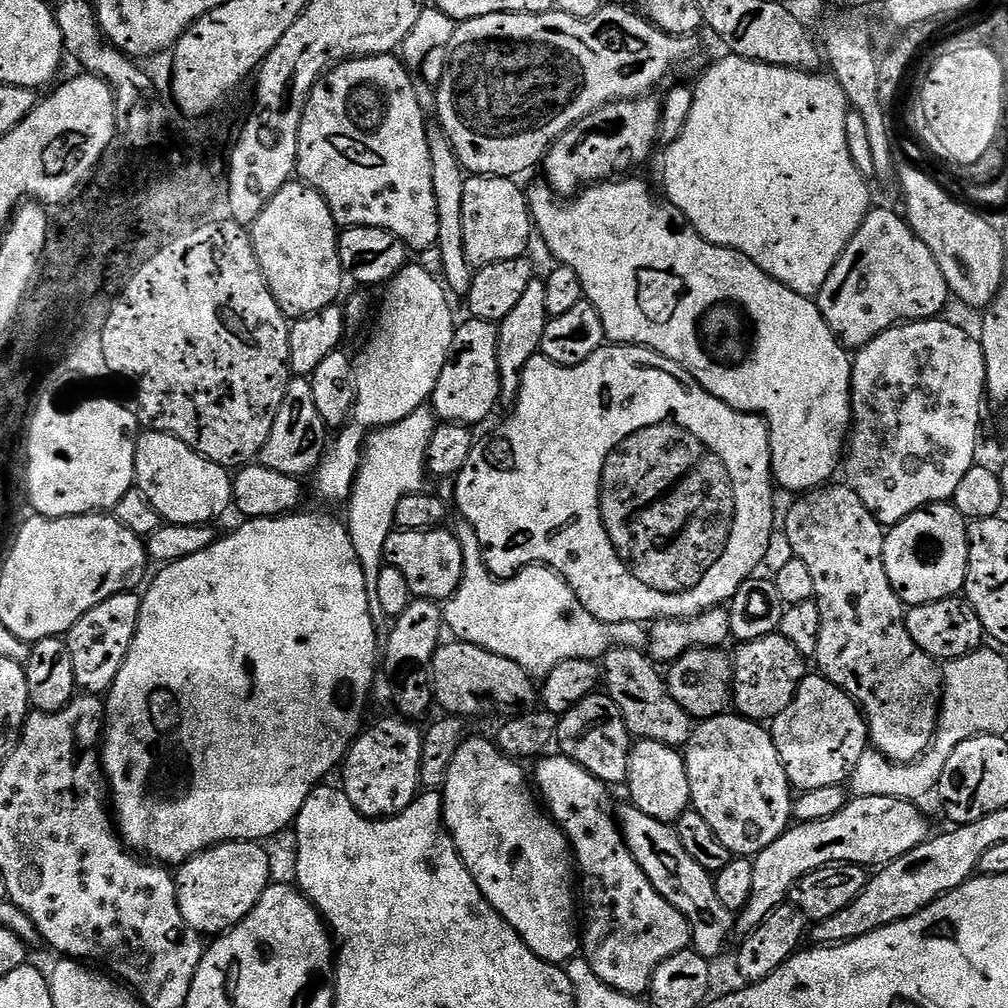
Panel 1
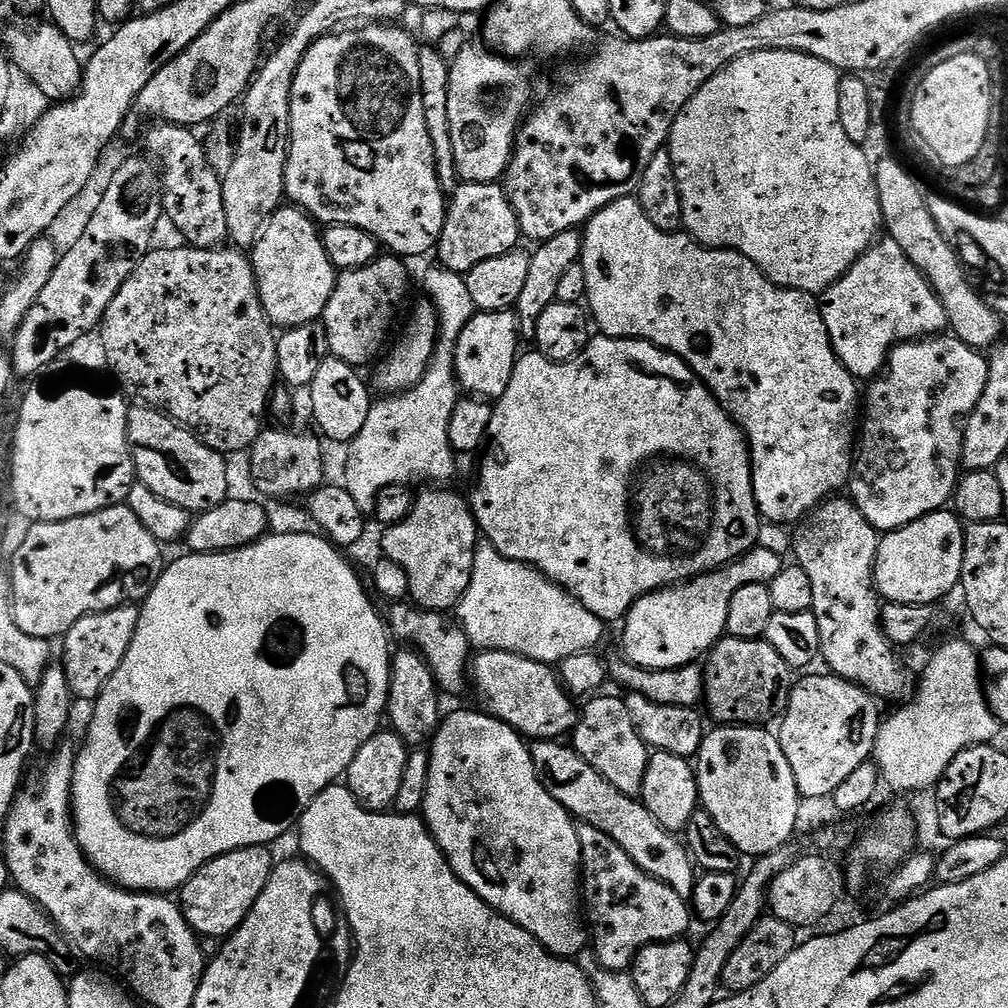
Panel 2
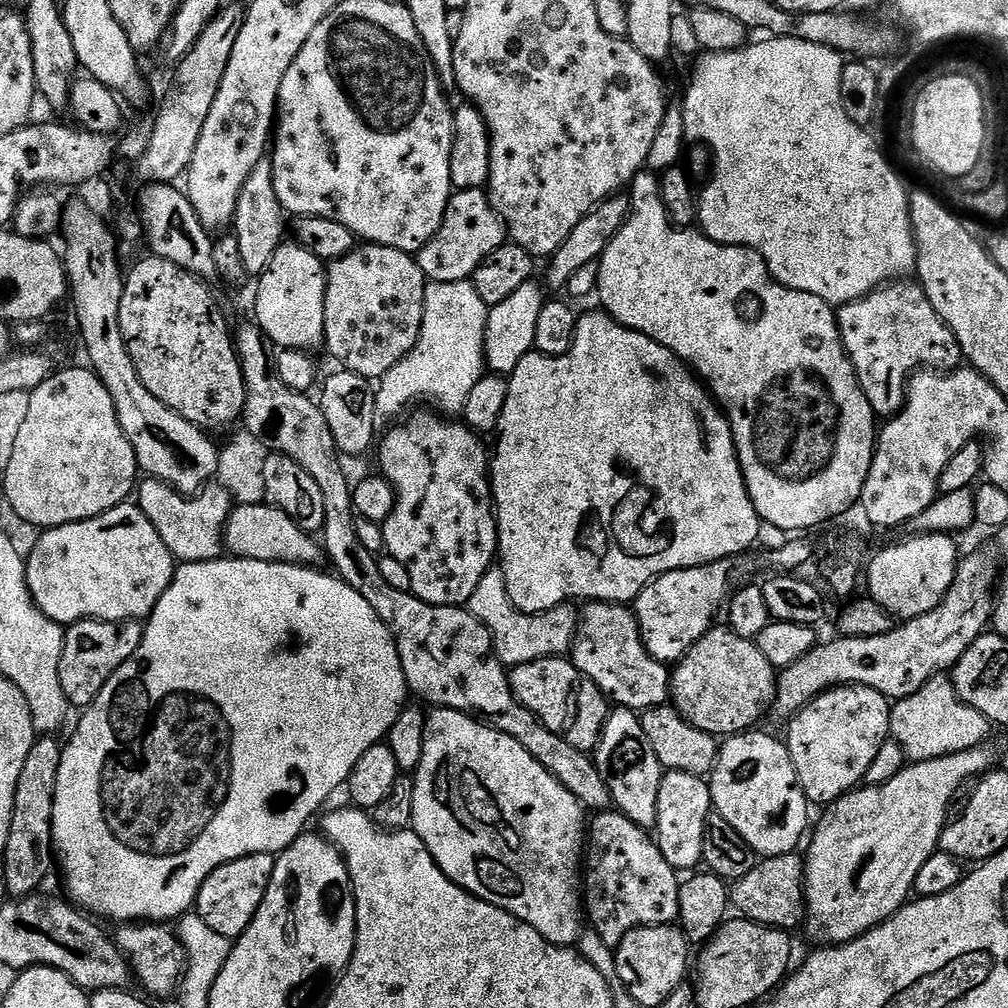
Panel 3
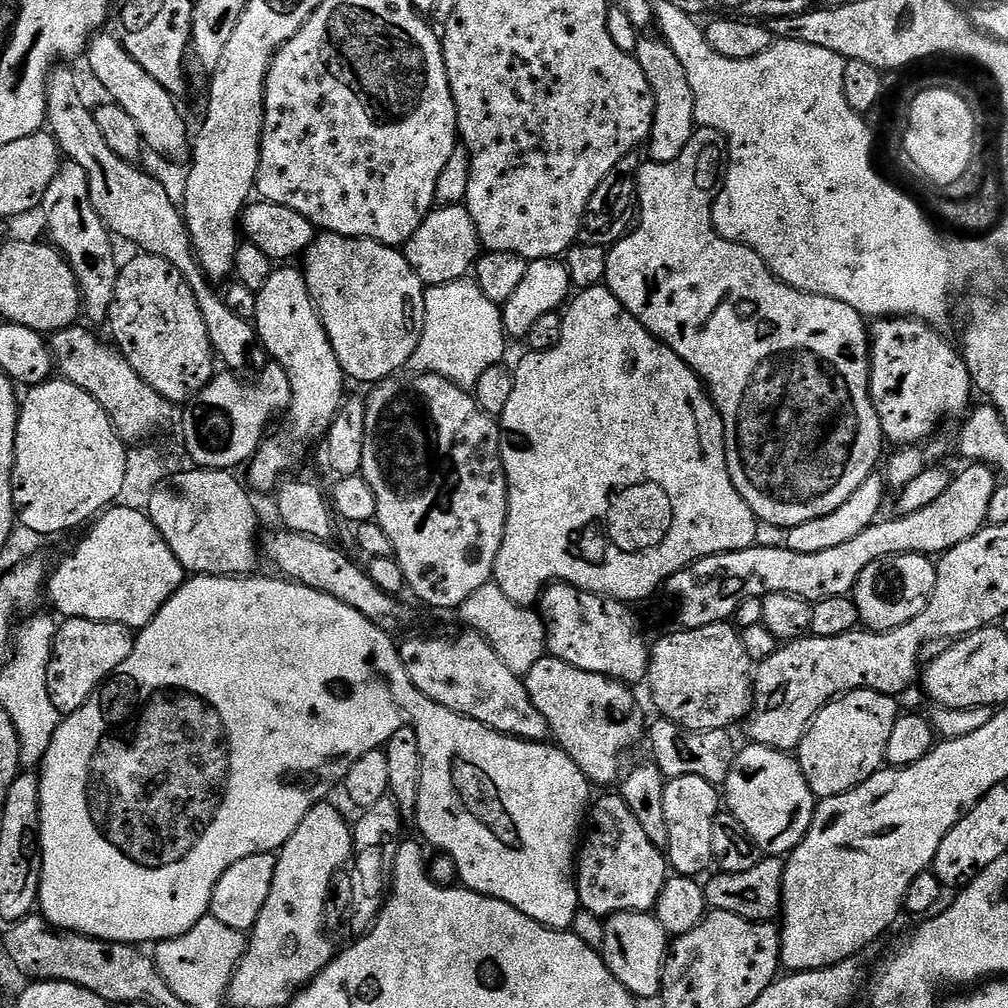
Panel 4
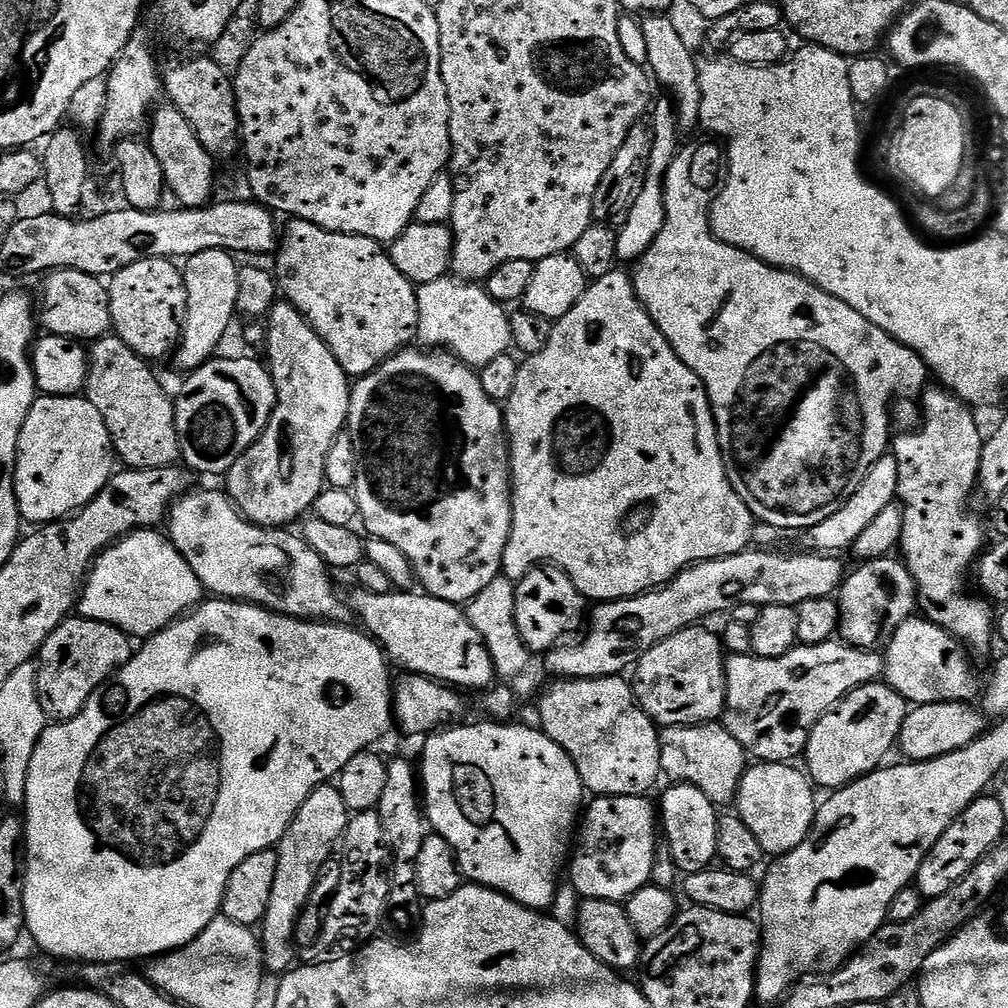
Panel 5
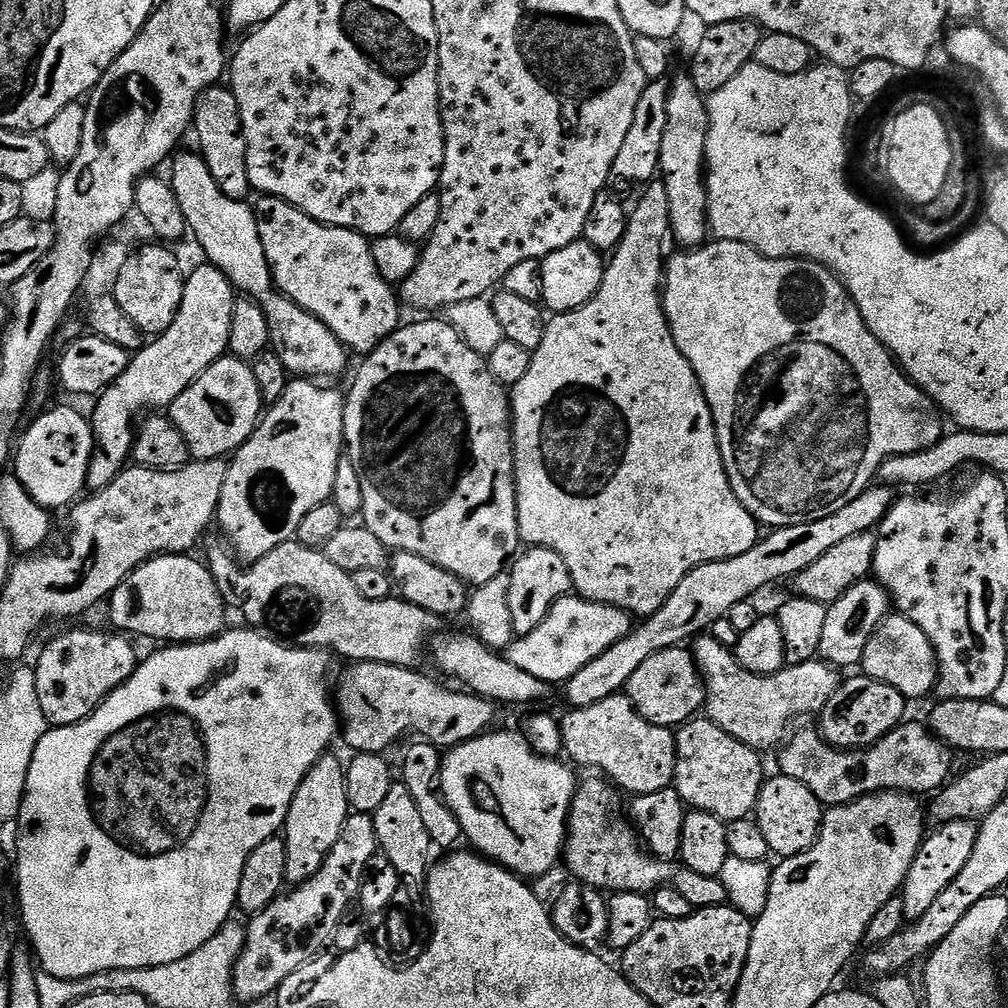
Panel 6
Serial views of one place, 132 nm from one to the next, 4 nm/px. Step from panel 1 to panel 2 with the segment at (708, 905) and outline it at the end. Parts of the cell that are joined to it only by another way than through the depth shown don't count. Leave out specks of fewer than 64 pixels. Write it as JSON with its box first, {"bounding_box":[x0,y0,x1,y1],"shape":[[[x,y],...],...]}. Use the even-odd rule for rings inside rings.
{"bounding_box":[531,740,698,897],"shape":[[[537,740],[531,745],[531,750],[538,782],[546,786],[554,802],[562,805],[580,824],[594,826],[594,830],[602,830],[602,834],[614,838],[614,842],[618,842],[618,846],[622,846],[622,850],[626,850],[626,854],[630,854],[632,861],[648,876],[670,886],[674,894],[691,897],[696,889],[698,872],[691,852],[677,833],[664,829],[637,797],[622,794],[618,786],[606,782],[606,778],[602,778],[602,774],[598,774],[598,770],[594,770],[594,766],[590,766],[590,762],[567,743]]]}

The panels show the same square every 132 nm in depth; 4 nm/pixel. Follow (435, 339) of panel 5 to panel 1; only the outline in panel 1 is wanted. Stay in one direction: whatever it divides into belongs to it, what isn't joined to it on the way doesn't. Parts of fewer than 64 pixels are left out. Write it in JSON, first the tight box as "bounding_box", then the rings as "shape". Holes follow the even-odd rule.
{"bounding_box":[346,406,437,590],"shape":[[[425,406],[402,418],[402,422],[394,422],[367,433],[356,484],[346,504],[346,523],[350,540],[354,542],[354,552],[358,554],[358,562],[366,574],[366,586],[369,590],[378,586],[378,574],[385,566],[384,547],[386,538],[390,538],[396,528],[398,502],[402,502],[402,498],[410,494],[425,491],[424,479],[429,479],[430,476],[430,438],[434,438],[437,423],[436,413],[431,407]]]}

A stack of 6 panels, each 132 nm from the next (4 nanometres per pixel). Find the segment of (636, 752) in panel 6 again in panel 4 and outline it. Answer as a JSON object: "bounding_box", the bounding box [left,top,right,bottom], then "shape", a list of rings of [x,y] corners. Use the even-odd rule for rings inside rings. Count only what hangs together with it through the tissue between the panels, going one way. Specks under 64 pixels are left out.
{"bounding_box":[523,654,646,786],"shape":[[[547,654],[534,662],[523,682],[530,702],[546,718],[551,739],[576,763],[585,778],[596,786],[615,785],[621,775],[620,759],[624,751],[646,736],[646,720],[644,724],[644,716],[632,693],[635,691],[621,681],[578,670]]]}

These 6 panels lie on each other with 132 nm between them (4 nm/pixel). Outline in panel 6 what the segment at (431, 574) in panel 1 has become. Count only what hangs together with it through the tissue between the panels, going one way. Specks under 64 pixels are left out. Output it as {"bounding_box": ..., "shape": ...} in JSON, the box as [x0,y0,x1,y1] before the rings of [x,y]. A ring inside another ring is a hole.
{"bounding_box":[344,319,522,586],"shape":[[[447,319],[420,320],[417,324],[405,323],[363,357],[364,365],[356,372],[352,389],[347,389],[344,402],[344,442],[346,458],[354,462],[358,478],[362,482],[364,511],[362,524],[384,544],[396,552],[418,554],[434,566],[450,570],[469,586],[490,582],[498,573],[509,567],[510,561],[521,551],[522,541],[518,530],[518,506],[516,505],[516,453],[512,447],[512,405],[509,389],[497,382],[490,374],[488,361],[482,354],[470,350],[470,346],[450,326]]]}

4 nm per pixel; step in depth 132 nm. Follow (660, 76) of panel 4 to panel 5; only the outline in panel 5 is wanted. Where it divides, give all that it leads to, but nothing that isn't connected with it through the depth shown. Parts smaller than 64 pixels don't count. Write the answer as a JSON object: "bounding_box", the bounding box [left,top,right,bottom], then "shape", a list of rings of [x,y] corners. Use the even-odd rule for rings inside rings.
{"bounding_box":[616,99,681,262],"shape":[[[657,99],[650,108],[650,127],[652,130],[652,145],[650,146],[650,162],[648,163],[648,177],[642,186],[642,194],[634,206],[630,206],[630,214],[626,222],[619,225],[616,237],[618,238],[617,261],[635,262],[640,259],[654,238],[658,238],[658,230],[662,230],[662,222],[666,222],[666,202],[664,201],[664,179],[670,170],[670,162],[674,162],[678,149],[681,147],[681,126],[676,120],[676,105],[671,99]]]}

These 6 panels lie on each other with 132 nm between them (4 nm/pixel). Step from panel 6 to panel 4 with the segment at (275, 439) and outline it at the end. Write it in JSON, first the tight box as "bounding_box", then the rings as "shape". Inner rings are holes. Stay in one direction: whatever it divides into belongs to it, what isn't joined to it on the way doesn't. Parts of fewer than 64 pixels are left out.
{"bounding_box":[246,266,346,493],"shape":[[[296,266],[277,267],[270,278],[266,278],[266,286],[256,293],[256,335],[265,353],[286,370],[290,378],[292,401],[286,409],[288,429],[284,436],[277,440],[265,439],[246,465],[246,484],[253,493],[271,493],[303,458],[304,447],[327,437],[328,428],[346,399],[346,377],[334,354],[334,346],[330,346],[330,338],[316,311],[316,304],[308,293],[301,269],[292,267]]]}

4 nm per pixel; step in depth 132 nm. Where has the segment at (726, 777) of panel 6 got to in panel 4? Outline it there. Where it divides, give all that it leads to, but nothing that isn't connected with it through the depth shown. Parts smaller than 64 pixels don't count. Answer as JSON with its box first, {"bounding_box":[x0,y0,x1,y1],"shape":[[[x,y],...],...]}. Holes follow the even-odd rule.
{"bounding_box":[646,718,732,785],"shape":[[[663,718],[651,721],[646,732],[647,743],[652,743],[652,756],[660,773],[666,778],[674,776],[697,776],[706,778],[706,782],[723,785],[724,779],[732,769],[732,735],[728,730],[710,730],[709,732],[683,732],[676,724]]]}

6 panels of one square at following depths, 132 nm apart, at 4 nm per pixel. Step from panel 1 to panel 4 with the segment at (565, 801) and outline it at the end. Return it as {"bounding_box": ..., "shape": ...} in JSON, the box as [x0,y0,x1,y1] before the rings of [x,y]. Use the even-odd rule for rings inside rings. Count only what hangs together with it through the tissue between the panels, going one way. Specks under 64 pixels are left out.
{"bounding_box":[576,794,670,918],"shape":[[[613,794],[598,800],[586,813],[586,827],[576,857],[576,889],[581,909],[601,918],[619,912],[651,913],[670,875],[665,853],[646,838],[642,822],[630,814],[623,796]]]}

